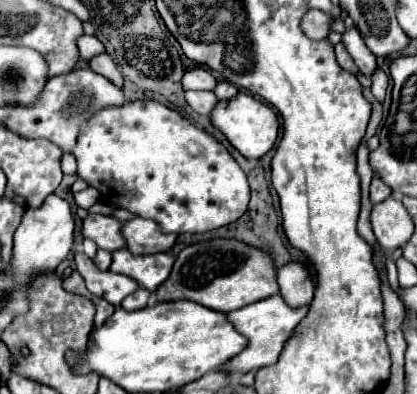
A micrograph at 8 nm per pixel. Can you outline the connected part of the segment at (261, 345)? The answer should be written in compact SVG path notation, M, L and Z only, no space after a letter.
M271 295L265 301L257 301L257 303L251 303L247 307L239 309L239 311L227 313L227 319L235 327L235 331L241 333L243 337L247 337L247 347L239 355L231 357L225 365L221 365L219 371L227 373L227 375L245 375L249 371L257 371L261 367L273 365L277 361L281 349L283 349L283 343L287 341L291 331L297 327L297 323L305 315L307 315L307 305L301 309L291 309L281 299L281 295Z

